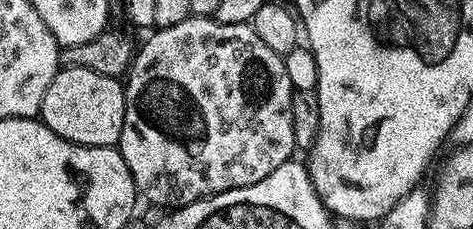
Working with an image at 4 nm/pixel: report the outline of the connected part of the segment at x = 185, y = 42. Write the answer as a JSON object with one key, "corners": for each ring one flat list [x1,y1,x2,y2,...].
{"corners":[[192,16,186,18,181,24,170,26,164,30,156,29,155,35,138,48,129,67,129,77,125,82,125,120,121,128,119,154,125,160,129,172,135,181,135,189,143,194,155,206,167,206,166,208,178,208,188,206,199,198,209,198,213,194,220,194,226,190,245,188,249,184,257,184,292,157,291,150,296,149,294,140,292,105,293,87,287,69,283,63,284,55,273,52,269,44,264,44,261,36,248,23,221,24,211,16]]}

